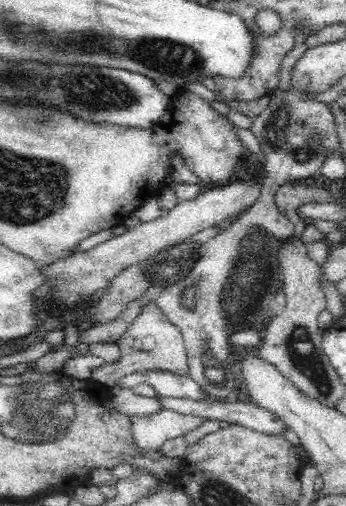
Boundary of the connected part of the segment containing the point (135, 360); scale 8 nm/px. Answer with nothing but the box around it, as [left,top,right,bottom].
[87,300,188,393]

